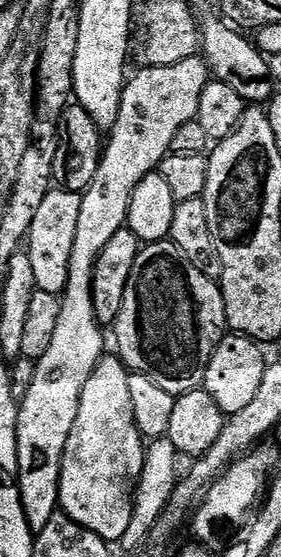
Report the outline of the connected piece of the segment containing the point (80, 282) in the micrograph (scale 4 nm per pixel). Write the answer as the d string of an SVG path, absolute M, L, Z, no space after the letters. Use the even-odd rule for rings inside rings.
M201 55L188 58L184 62L176 62L176 66L164 66L163 68L152 68L149 66L141 69L143 72L138 72L129 77L127 86L122 92L122 101L120 102L120 114L118 121L115 122L112 131L109 133L108 139L104 144L104 151L102 153L102 161L96 170L96 178L92 178L92 182L86 187L85 192L81 193L82 205L80 206L80 219L76 222L76 242L72 244L72 258L68 262L68 282L66 283L66 291L62 293L60 299L62 309L60 310L59 322L56 324L56 332L53 335L52 344L48 348L48 352L36 361L38 369L34 372L34 381L30 384L30 389L26 392L26 397L21 397L20 407L18 410L18 467L21 471L18 473L18 488L21 490L22 505L25 508L26 517L29 520L31 531L39 534L43 531L47 524L53 519L59 511L61 499L59 496L59 482L62 478L62 459L66 453L66 443L72 434L72 426L76 422L76 414L80 406L82 398L82 391L86 383L92 378L92 372L96 370L96 366L101 362L104 349L102 349L102 332L104 332L103 325L98 322L98 309L94 302L94 267L100 258L103 250L108 246L108 242L112 242L112 238L116 238L116 234L120 229L126 227L126 219L128 218L128 206L132 202L132 194L136 190L136 186L144 179L148 173L155 171L161 165L164 157L170 152L172 146L172 138L176 138L176 130L180 130L180 126L184 126L188 121L195 119L198 115L198 107L200 106L200 98L202 91L206 89L208 83L208 64ZM26 470L46 470L46 476L29 476Z

